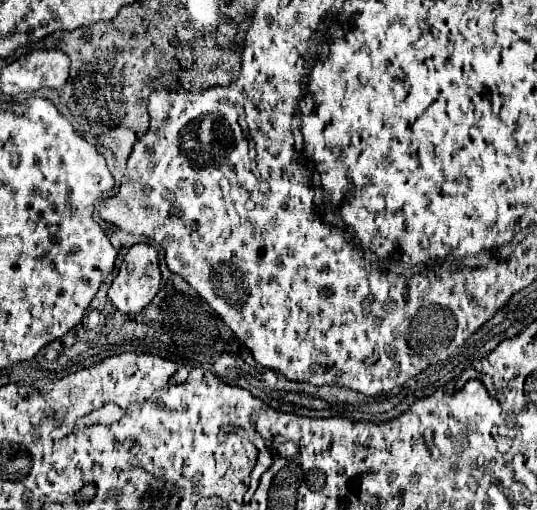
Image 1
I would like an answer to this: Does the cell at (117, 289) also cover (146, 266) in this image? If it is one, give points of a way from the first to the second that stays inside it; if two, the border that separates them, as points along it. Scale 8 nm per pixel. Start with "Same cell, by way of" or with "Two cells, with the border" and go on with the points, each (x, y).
Same cell, by way of (121, 294), (133, 285), (139, 271)

